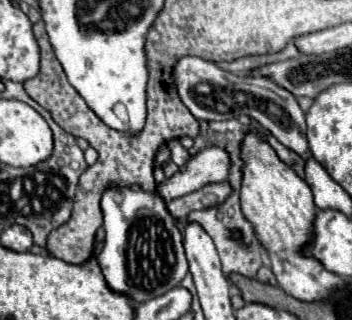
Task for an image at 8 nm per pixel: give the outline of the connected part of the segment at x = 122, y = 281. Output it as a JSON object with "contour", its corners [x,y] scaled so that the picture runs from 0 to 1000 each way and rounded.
{"contour":[[[327,588],[293,606],[287,650],[298,675],[298,756],[270,806],[315,906],[332,919],[361,919],[372,944],[395,950],[514,888],[537,850],[520,738],[452,613],[406,594],[384,600],[372,588]]]}

